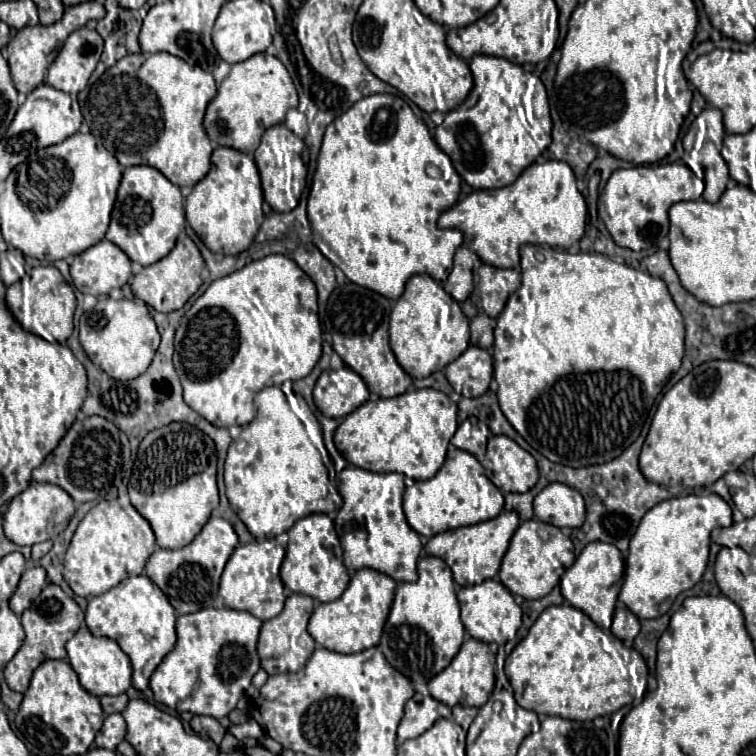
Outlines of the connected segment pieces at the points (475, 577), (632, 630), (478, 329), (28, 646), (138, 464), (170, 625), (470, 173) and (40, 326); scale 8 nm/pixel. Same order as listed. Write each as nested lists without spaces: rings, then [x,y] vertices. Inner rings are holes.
[[[515,510],[501,512],[493,520],[479,522],[479,524],[473,524],[473,526],[463,526],[463,528],[457,528],[457,530],[447,530],[443,534],[429,538],[429,542],[425,544],[425,552],[445,560],[459,586],[471,586],[471,584],[477,584],[485,578],[497,576],[497,572],[501,568],[501,560],[503,560],[503,556],[509,548],[511,536],[519,528],[519,524],[521,524],[519,514],[515,514]]]
[[[617,602],[615,608],[615,616],[613,616],[613,626],[611,626],[613,634],[623,640],[623,642],[633,642],[635,636],[639,634],[639,618],[627,608],[623,606],[623,602]]]
[[[479,314],[471,320],[471,344],[489,348],[493,346],[493,326],[491,318],[487,314]]]
[[[47,584],[43,588],[43,592],[39,594],[39,598],[35,598],[35,602],[31,604],[31,608],[27,608],[23,614],[21,614],[21,622],[23,622],[23,628],[25,628],[25,642],[23,646],[19,648],[19,652],[13,656],[13,660],[5,666],[3,670],[3,676],[5,676],[5,682],[11,690],[15,692],[27,692],[29,688],[29,682],[31,682],[31,676],[35,672],[35,668],[49,660],[49,658],[59,658],[59,660],[65,660],[67,658],[67,652],[65,652],[65,642],[79,630],[79,626],[83,624],[85,620],[85,614],[83,610],[77,606],[77,602],[67,596],[59,586],[55,584]]]
[[[173,422],[143,438],[133,462],[129,498],[151,524],[159,548],[183,548],[207,524],[213,508],[219,506],[215,474],[217,468],[209,466],[203,432],[195,426]]]
[[[145,574],[129,576],[109,592],[91,598],[85,614],[89,614],[89,620],[85,622],[89,622],[89,630],[95,636],[117,640],[121,650],[129,656],[133,666],[133,688],[139,692],[147,690],[151,674],[177,642],[175,608],[169,604],[159,586],[155,586],[155,582],[151,582]]]
[[[473,56],[469,64],[473,72],[473,90],[467,100],[447,112],[441,126],[437,126],[435,140],[439,148],[451,158],[459,176],[473,188],[503,188],[531,166],[539,154],[551,144],[551,116],[547,92],[539,77],[526,71],[523,66],[513,64],[497,56]],[[469,100],[477,100],[469,108]]]
[[[37,266],[25,278],[7,288],[7,306],[13,312],[15,320],[23,326],[23,330],[45,338],[45,328],[49,336],[65,344],[73,332],[73,314],[75,314],[75,294],[73,288],[65,282],[61,272],[55,266]]]

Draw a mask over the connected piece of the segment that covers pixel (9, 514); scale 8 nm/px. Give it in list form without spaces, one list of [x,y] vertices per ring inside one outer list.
[[[33,482],[27,490],[23,490],[9,502],[9,508],[3,516],[3,530],[5,536],[17,546],[33,546],[37,542],[49,540],[53,534],[59,534],[63,526],[71,520],[73,512],[75,512],[73,498],[63,488],[55,484]]]

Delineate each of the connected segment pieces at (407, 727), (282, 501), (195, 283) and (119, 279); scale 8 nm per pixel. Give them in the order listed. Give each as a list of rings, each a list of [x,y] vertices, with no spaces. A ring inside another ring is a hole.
[[[417,692],[405,704],[405,716],[397,730],[397,742],[417,738],[425,730],[429,730],[439,718],[451,718],[451,708],[431,696],[423,696]]]
[[[287,381],[281,386],[269,386],[255,396],[255,420],[243,428],[238,443],[240,448],[235,450],[231,446],[227,451],[226,496],[233,512],[257,540],[275,538],[277,534],[287,532],[297,520],[315,512],[329,514],[340,509],[343,504],[335,479],[328,476],[328,473],[337,474],[341,468],[334,465],[323,446],[323,434],[315,414],[303,396],[293,392],[292,385],[293,382]]]
[[[181,234],[175,248],[165,258],[161,258],[159,262],[155,262],[151,266],[145,266],[139,274],[135,274],[131,290],[133,290],[135,298],[143,300],[157,312],[173,312],[173,310],[183,308],[183,304],[199,290],[199,286],[203,282],[201,280],[203,268],[205,268],[205,260],[203,260],[199,248],[187,234]]]
[[[101,240],[89,250],[75,256],[71,278],[77,290],[91,296],[109,294],[131,280],[129,256],[109,240]]]

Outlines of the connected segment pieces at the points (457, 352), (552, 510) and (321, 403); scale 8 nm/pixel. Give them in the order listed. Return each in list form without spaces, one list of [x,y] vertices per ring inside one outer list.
[[[417,274],[409,278],[403,296],[393,306],[389,334],[391,348],[403,370],[413,378],[427,378],[429,374],[443,370],[467,350],[469,320],[437,280],[427,274]]]
[[[553,482],[545,486],[533,502],[535,516],[557,528],[579,528],[585,522],[585,502],[577,490],[571,486]]]
[[[327,370],[319,376],[315,390],[315,406],[329,418],[343,418],[369,400],[369,390],[355,370]]]

